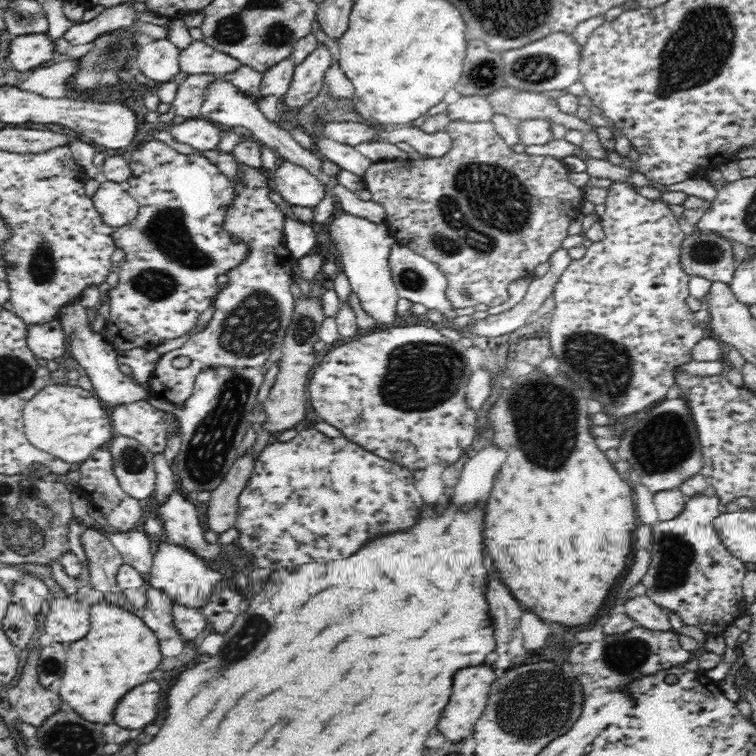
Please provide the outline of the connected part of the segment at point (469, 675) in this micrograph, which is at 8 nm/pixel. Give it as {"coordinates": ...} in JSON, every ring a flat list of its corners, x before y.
{"coordinates":[[484,661,478,666,464,666,464,670,456,670,456,676,452,676,452,696,448,698,448,706,444,706,438,720,438,728,448,740,459,742,473,734,476,722,486,709,492,682,497,679,494,669,492,663]]}

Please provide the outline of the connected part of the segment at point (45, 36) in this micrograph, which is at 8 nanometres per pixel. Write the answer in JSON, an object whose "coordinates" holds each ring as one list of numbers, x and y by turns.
{"coordinates":[[47,32,27,34,17,36,12,39,9,45,9,58,14,62,14,70,30,70,42,65,46,65,55,56,56,41]]}

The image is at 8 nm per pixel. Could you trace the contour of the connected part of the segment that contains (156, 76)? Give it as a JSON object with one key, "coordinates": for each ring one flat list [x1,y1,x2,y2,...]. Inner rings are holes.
{"coordinates":[[167,38,136,45,134,50,137,52,135,65,146,74,151,83,157,86,170,81,170,78,180,71,179,52,181,50]]}

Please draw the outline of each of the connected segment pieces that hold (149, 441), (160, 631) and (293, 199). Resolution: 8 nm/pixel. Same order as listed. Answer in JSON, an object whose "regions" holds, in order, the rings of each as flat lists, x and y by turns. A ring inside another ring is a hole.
{"regions":[[[148,398,115,404,110,414,118,434,135,438,151,454,163,455,168,438,172,434,181,436,178,415,158,410]],[[148,584,146,589,147,601,140,610,142,620,156,633,159,640,180,635,174,626,172,618,172,597]],[[280,159,274,175,271,188,292,206,316,207,324,199,324,183,299,164]]]}

